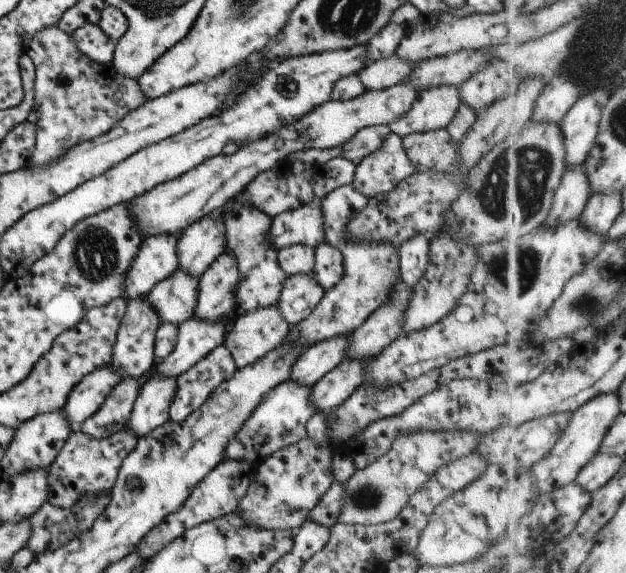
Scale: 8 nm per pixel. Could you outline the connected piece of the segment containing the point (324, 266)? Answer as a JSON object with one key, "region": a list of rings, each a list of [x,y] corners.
{"region":[[[324,241],[315,247],[314,279],[324,290],[330,290],[344,275],[344,257],[338,247]]]}

